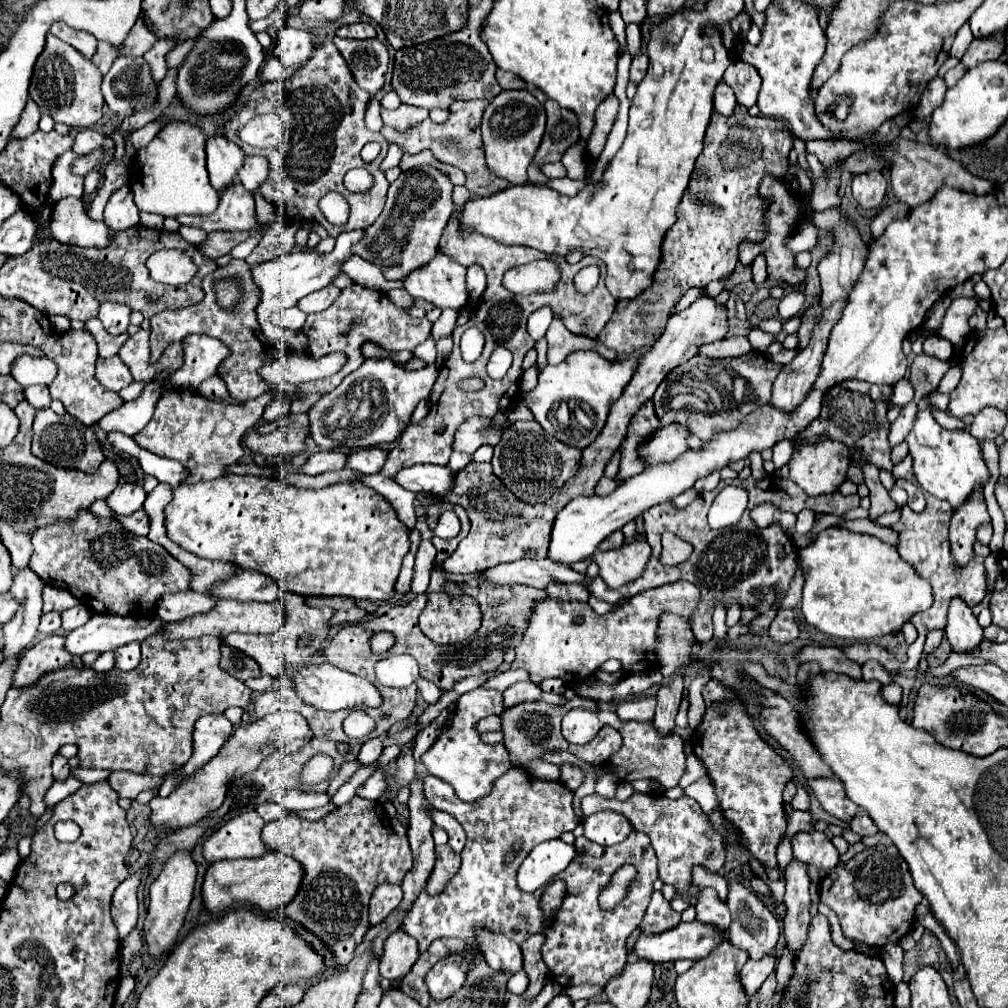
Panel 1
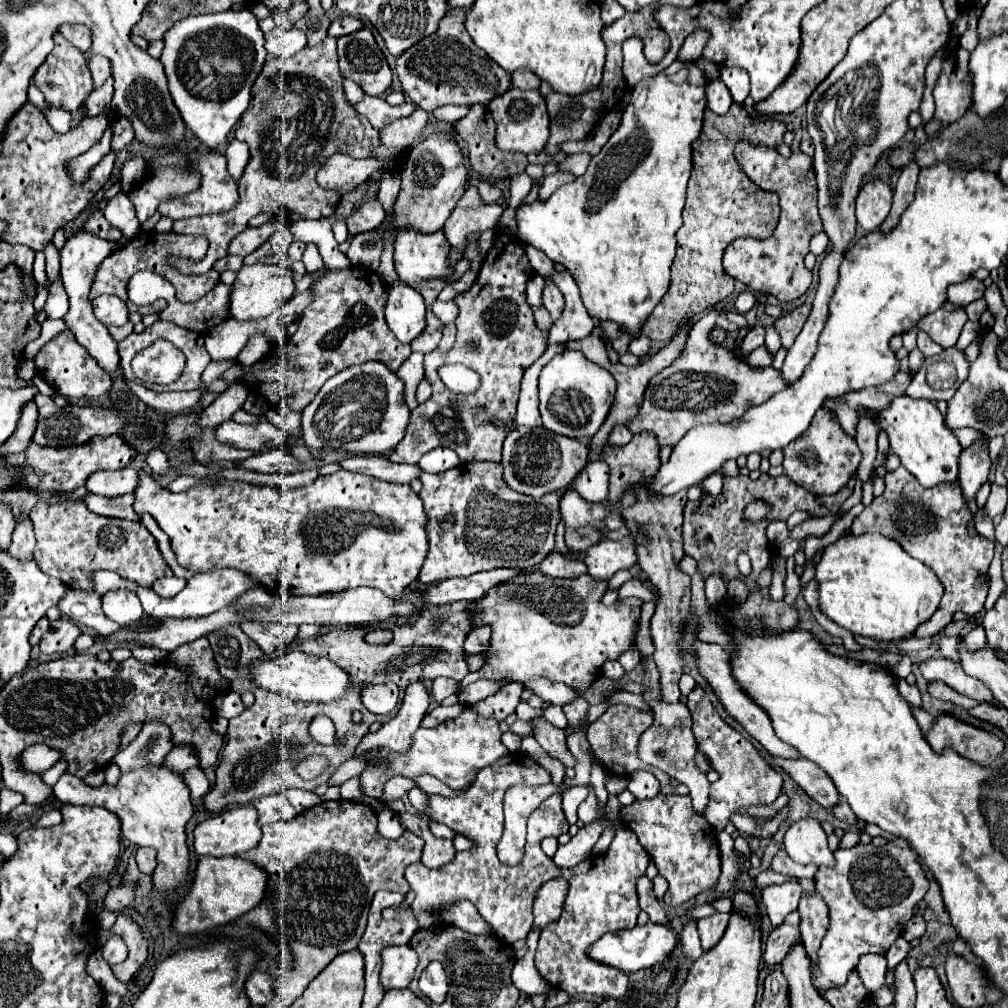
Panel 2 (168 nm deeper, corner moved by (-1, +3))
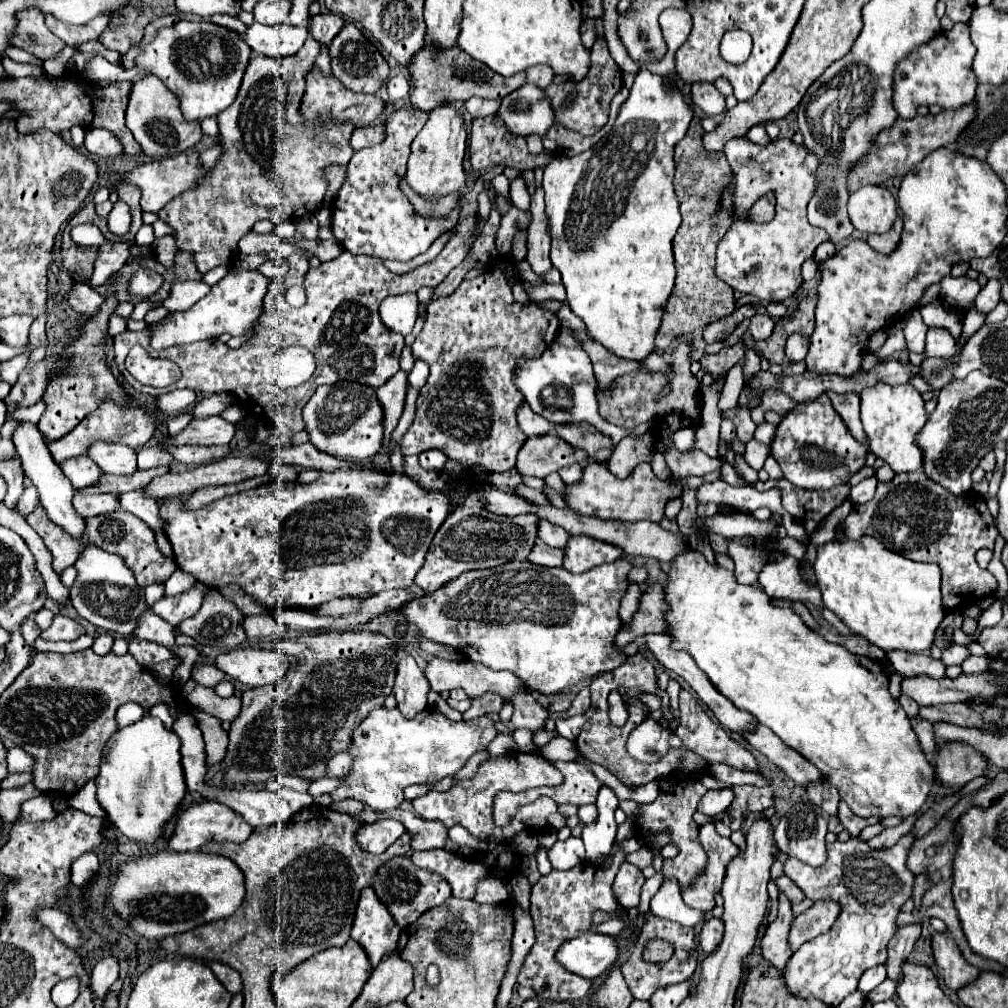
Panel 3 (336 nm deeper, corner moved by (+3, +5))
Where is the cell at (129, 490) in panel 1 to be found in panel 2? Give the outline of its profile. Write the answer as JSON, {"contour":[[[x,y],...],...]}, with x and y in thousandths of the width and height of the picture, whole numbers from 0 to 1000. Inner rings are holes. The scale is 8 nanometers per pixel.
{"contour":[[[125,463],[121,467],[99,467],[89,471],[85,485],[101,493],[121,493],[125,489],[133,489],[137,479],[137,467]]]}

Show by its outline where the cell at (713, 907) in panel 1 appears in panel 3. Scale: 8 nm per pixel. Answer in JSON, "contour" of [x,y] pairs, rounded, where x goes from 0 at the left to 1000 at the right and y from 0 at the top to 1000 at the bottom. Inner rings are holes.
{"contour":[[[702,912],[696,920],[696,926],[694,926],[694,939],[700,947],[706,945],[706,941],[710,941],[714,938],[718,930],[718,918],[716,918],[716,912]]]}

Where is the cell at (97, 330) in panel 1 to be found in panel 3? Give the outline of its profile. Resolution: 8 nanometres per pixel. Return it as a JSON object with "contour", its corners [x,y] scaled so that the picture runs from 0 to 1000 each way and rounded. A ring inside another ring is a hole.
{"contour":[[[111,313],[111,314],[109,314],[109,320],[107,320],[109,332],[115,334],[115,332],[119,332],[123,326],[125,326],[125,316],[119,314],[119,313]]]}

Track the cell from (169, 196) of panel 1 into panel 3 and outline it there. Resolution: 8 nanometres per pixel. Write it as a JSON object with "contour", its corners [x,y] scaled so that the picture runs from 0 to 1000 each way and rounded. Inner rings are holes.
{"contour":[[[115,199],[113,201],[113,207],[109,209],[107,213],[107,227],[117,233],[117,235],[123,235],[127,231],[130,221],[130,211],[128,204],[124,201],[121,203],[121,199]]]}

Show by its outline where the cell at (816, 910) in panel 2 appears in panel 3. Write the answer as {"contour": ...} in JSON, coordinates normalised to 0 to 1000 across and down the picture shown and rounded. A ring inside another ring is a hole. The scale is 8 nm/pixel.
{"contour":[[[774,868],[772,872],[768,872],[768,876],[772,878],[772,882],[784,892],[784,894],[796,894],[798,886],[790,880],[790,876],[786,876],[786,872],[782,872],[780,868]]]}

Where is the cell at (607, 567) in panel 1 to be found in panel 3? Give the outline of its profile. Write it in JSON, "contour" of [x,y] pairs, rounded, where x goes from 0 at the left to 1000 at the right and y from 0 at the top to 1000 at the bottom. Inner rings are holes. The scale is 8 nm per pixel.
{"contour":[[[565,533],[560,543],[560,559],[558,563],[562,566],[579,568],[591,561],[607,559],[617,553],[615,543],[609,543],[605,539],[587,535],[587,533]]]}

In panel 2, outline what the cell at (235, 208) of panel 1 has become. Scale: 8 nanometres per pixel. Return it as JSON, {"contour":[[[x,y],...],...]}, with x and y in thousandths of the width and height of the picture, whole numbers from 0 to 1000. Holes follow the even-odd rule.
{"contour":[[[190,150],[188,156],[196,162],[196,168],[200,172],[200,186],[194,191],[188,191],[183,197],[167,197],[163,199],[157,209],[163,215],[169,217],[187,217],[187,215],[194,215],[194,213],[212,213],[212,211],[224,211],[228,207],[232,207],[234,197],[238,197],[236,193],[236,184],[234,180],[228,176],[226,168],[224,168],[224,156],[218,152],[208,152],[208,150]]]}

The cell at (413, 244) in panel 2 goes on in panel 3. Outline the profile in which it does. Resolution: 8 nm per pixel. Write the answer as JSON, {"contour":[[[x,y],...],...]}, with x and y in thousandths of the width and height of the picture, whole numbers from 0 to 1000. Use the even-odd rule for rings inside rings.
{"contour":[[[397,106],[383,116],[381,140],[377,144],[353,150],[347,158],[343,166],[343,180],[331,195],[329,215],[331,235],[339,247],[351,253],[375,253],[379,257],[407,259],[409,255],[421,251],[431,237],[452,223],[456,199],[440,217],[419,215],[411,209],[409,201],[397,188],[397,180],[403,174],[407,142],[423,120],[425,112],[413,106]]]}

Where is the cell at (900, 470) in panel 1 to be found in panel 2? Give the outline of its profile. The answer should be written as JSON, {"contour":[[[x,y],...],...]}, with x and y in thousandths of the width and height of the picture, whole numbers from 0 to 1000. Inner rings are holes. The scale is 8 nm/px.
{"contour":[[[891,463],[889,467],[881,467],[879,473],[879,487],[875,493],[869,493],[845,519],[845,529],[847,531],[857,531],[857,529],[873,529],[877,533],[883,533],[887,537],[891,537],[907,555],[913,555],[917,561],[921,561],[929,572],[933,574],[933,578],[937,580],[937,592],[933,596],[933,602],[931,606],[921,614],[917,616],[917,620],[913,620],[913,624],[909,624],[909,632],[915,634],[915,632],[925,632],[929,628],[933,628],[946,612],[946,608],[958,608],[958,610],[968,610],[974,602],[976,602],[976,596],[978,596],[978,588],[980,588],[980,582],[978,580],[972,580],[968,576],[968,570],[970,568],[978,568],[980,563],[982,563],[982,557],[984,557],[984,551],[986,551],[986,539],[976,535],[976,533],[960,533],[960,523],[958,519],[964,515],[964,509],[962,505],[958,503],[956,495],[954,495],[954,489],[952,489],[952,481],[950,479],[944,479],[944,487],[929,487],[929,485],[917,485],[909,473],[905,473],[901,469],[901,465],[897,463]],[[901,503],[909,503],[909,511],[901,511]],[[913,511],[919,511],[919,519],[913,519],[915,513]]]}

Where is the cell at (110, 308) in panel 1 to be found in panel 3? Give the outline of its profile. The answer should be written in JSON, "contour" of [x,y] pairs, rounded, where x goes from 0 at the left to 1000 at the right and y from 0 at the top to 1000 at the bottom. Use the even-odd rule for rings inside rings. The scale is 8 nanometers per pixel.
{"contour":[[[73,281],[65,291],[65,301],[77,311],[85,311],[87,314],[93,314],[99,303],[103,301],[103,295],[85,281]]]}

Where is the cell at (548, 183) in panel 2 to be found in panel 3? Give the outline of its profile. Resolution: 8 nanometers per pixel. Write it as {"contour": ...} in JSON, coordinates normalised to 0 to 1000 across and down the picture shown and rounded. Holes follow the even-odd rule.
{"contour":[[[534,184],[528,193],[528,219],[524,223],[524,253],[522,259],[528,263],[530,271],[540,273],[546,261],[546,233],[544,233],[544,215],[540,213],[540,189]]]}

